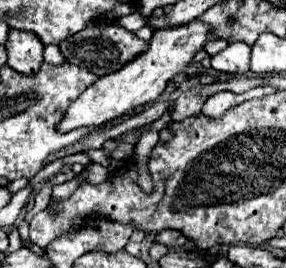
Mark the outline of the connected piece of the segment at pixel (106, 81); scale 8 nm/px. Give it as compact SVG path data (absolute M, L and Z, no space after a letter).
M191 21L187 25L169 27L169 29L157 29L149 41L149 49L141 55L137 55L133 61L123 65L119 71L113 71L101 79L97 79L91 87L87 87L81 97L67 109L63 121L57 125L59 131L71 131L85 125L101 125L107 123L123 113L133 111L135 107L143 107L147 103L153 103L167 87L167 83L181 73L187 65L193 63L193 57L205 47L213 31L205 21Z

